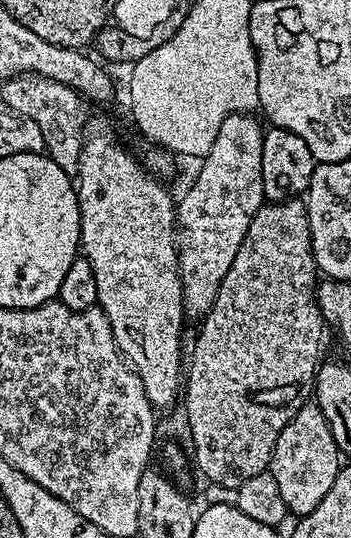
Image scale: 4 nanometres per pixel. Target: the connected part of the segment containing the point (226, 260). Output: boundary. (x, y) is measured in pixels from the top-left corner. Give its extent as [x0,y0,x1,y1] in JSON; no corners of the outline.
[176,113,264,321]

